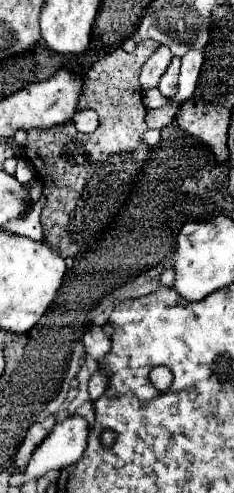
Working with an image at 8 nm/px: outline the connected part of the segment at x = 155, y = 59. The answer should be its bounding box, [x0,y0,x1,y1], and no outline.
[140,45,172,89]

